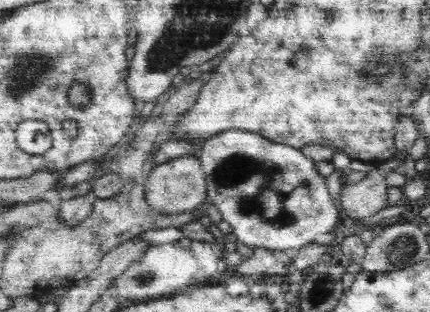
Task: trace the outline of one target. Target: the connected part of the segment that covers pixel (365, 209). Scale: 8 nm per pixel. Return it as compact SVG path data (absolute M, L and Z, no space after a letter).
M376 168L369 171L363 180L344 185L339 200L350 218L361 220L388 207L387 191L385 174Z

